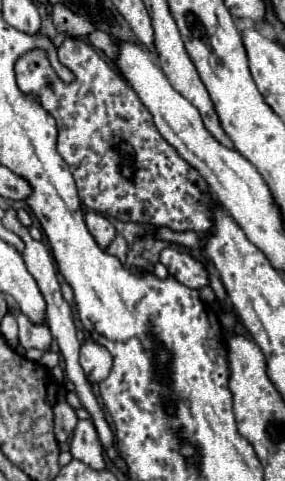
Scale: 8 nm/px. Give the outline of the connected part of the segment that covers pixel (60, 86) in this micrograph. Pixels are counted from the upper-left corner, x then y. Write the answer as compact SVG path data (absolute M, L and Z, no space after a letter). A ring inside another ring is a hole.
M36 49L26 55L22 55L16 63L16 79L18 87L28 93L36 95L42 103L42 107L56 119L58 123L58 153L68 163L72 177L78 187L80 201L96 211L110 215L120 221L134 221L142 225L154 225L154 227L168 227L172 231L196 231L204 233L212 227L210 221L210 205L214 203L214 197L208 189L208 183L194 173L194 169L178 155L178 151L162 139L158 133L150 111L142 105L134 89L126 83L126 79L118 73L114 65L108 65L108 61L98 53L94 55L94 67L86 65L82 69L82 79L74 79L72 83L62 83L54 69L50 67L44 51ZM128 141L136 151L136 173L134 179L128 181L120 175L120 155L116 153L116 143Z

